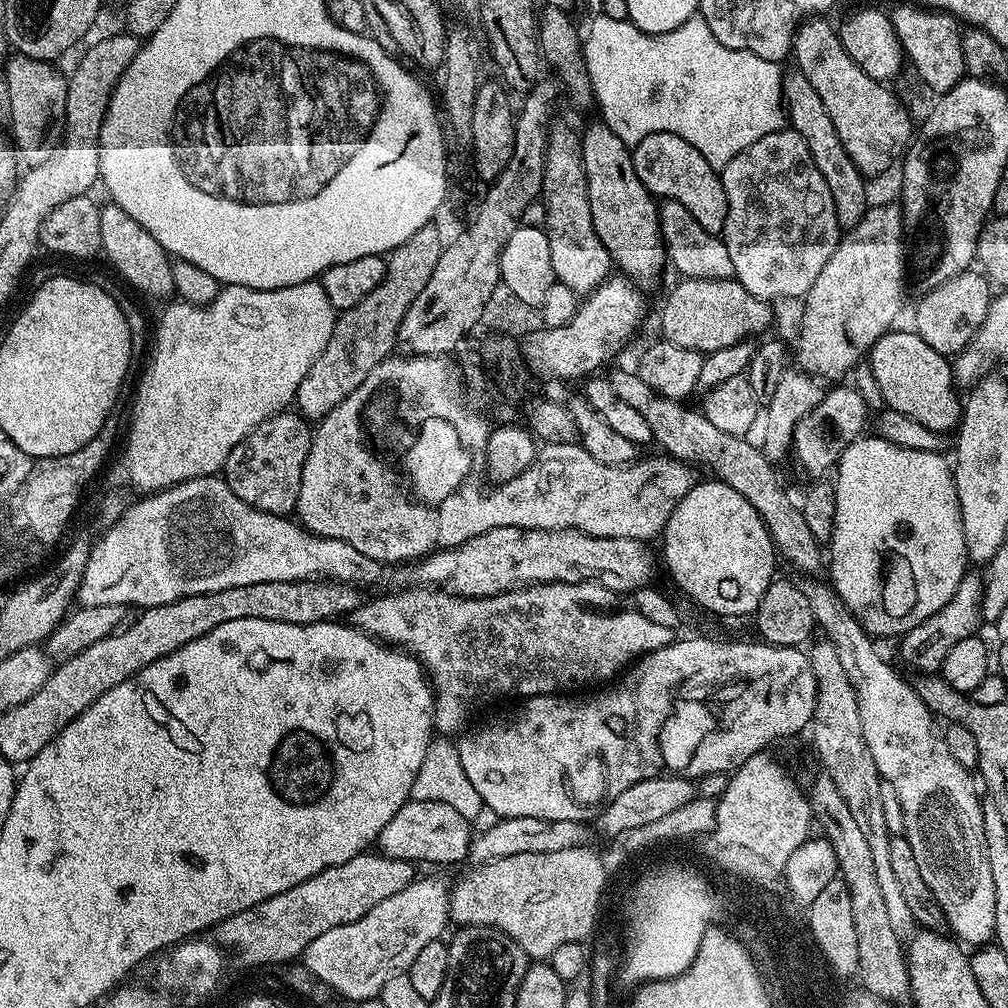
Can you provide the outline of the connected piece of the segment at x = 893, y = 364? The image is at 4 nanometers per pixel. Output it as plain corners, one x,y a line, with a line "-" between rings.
914,330
888,331
873,346
866,363
872,368
876,388
882,390
882,398
888,408
898,410
914,422
922,422
927,429
948,434
959,425
962,396
958,391
949,357
938,354

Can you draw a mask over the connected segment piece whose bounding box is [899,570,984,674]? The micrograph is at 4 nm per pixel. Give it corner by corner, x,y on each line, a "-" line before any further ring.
976,570
965,571
962,582
958,582
958,590
954,590
950,602
946,602
946,606
942,606
942,610
930,614
930,618
926,618
926,622
905,632
899,641
899,644
901,643
900,660
906,667
913,668
913,673
939,673
943,669
946,654
950,654
952,647
958,646
958,642
962,642
962,638
977,635
976,627
982,624
980,603
984,597
984,582
979,571
972,571

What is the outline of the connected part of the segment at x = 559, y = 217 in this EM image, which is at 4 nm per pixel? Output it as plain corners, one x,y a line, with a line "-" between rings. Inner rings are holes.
556,122
548,129
542,200
548,203
546,231
550,242
550,258
554,262
554,274
559,283
570,286
570,290
574,290
577,297
584,298
591,294
603,280
608,279
614,265
606,246
602,246
602,238
598,238
598,234
594,230
594,218
590,214
590,194
586,182
586,170
584,169
582,150
580,149
581,139
581,133
579,131
575,132
568,124

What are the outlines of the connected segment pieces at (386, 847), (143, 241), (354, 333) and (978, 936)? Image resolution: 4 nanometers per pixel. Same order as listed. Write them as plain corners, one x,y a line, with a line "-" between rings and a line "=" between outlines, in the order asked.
409,799
408,803
402,806
402,810
398,810
398,814
394,814
394,818
390,818
390,822
386,822
386,826
382,826
378,848
383,855
395,860
411,862
421,860
424,864
456,864
459,860
467,861
469,859
473,839
473,825
466,818
462,818
462,814
458,814
458,810
453,810
452,807
446,806
442,802
418,802
=
108,202
101,207
102,242
100,247
103,255
108,255
108,260
137,288
140,292
149,292
152,296
172,296
175,293
174,274
172,273
173,261
167,252
147,230
122,206
=
435,223
428,224
418,230
414,238
394,249
387,257
388,269
384,281
352,309
337,315
334,334
330,334
326,350
318,354
308,372
308,379
300,383
296,391
294,404
305,420
323,420
330,410
334,410
334,406
338,406
338,402
350,398
350,394
354,394
354,390
366,382
374,366
393,355
398,344
398,330
402,326
402,318
406,318
406,310
410,310
410,302
422,294
422,286
430,282
430,274
434,274
434,266
438,266
442,239
436,227
=
804,578
799,581
802,594
814,610
814,618
822,629
823,635
837,648
839,661
846,670
854,694
857,696
858,714
861,715
862,737
870,748
871,757
880,772
883,783
892,784
902,810
904,829
902,836
908,840
910,849
914,850
919,873
933,895
943,919
952,933
963,943
982,946
993,939
994,928
994,877
990,875
990,858
986,858
986,838
984,837
984,810
982,796
976,793
972,785
973,773
964,768
946,750
943,739
932,729
934,723
928,707
918,698
915,687
908,684
880,657
875,648
873,637
865,632
859,620
842,602
842,598
831,583
824,584
820,578

